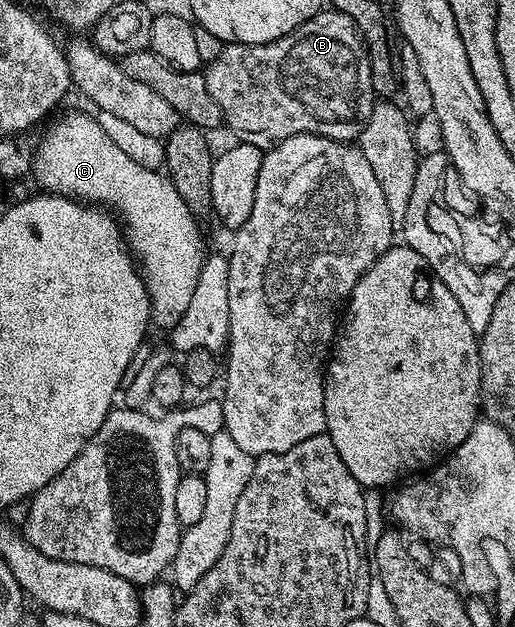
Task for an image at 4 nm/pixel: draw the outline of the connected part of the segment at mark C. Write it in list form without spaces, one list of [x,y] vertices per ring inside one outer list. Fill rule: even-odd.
[[[64,116],[44,137],[39,137],[34,157],[35,176],[38,183],[44,184],[45,193],[71,196],[81,202],[107,206],[119,213],[127,247],[138,261],[140,274],[148,287],[148,297],[153,302],[153,317],[157,321],[165,320],[168,326],[178,323],[180,315],[186,314],[190,298],[194,298],[194,286],[198,286],[198,274],[204,269],[206,251],[203,238],[196,237],[197,217],[190,214],[188,203],[183,200],[182,194],[178,194],[171,179],[155,168],[140,168],[134,158],[122,154],[122,150],[110,142],[99,119],[92,117],[91,120],[88,116]]]

